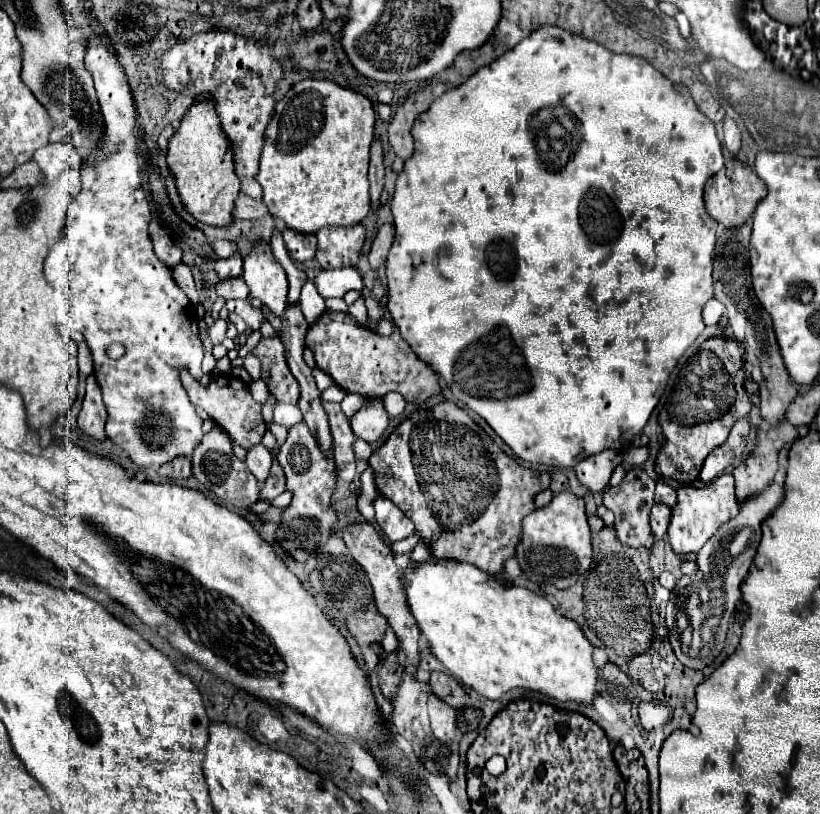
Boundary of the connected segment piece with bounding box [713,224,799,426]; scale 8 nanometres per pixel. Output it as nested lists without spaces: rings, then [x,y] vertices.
[[[745,224],[737,230],[723,230],[717,238],[715,246],[715,268],[713,268],[713,280],[715,280],[715,298],[725,304],[729,326],[733,330],[733,336],[743,342],[745,346],[745,362],[751,372],[751,378],[761,388],[761,418],[769,426],[777,426],[785,420],[785,410],[789,408],[789,402],[797,398],[797,388],[793,386],[789,374],[785,374],[785,362],[781,362],[781,350],[777,350],[777,338],[773,334],[771,318],[765,312],[765,308],[759,304],[757,296],[753,294],[751,286],[751,270],[749,270],[749,236],[751,226]]]

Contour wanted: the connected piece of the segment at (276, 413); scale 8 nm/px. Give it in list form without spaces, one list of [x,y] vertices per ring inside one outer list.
[[[277,402],[275,410],[273,410],[273,422],[275,422],[275,424],[285,426],[285,428],[291,428],[291,426],[295,426],[295,424],[301,422],[301,420],[303,420],[303,416],[301,416],[299,406]]]

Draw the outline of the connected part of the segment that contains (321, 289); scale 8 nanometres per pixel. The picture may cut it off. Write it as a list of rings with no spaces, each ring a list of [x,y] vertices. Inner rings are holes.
[[[335,268],[335,270],[321,270],[315,278],[313,284],[323,300],[329,298],[343,298],[345,292],[349,290],[363,290],[361,276],[355,268]]]

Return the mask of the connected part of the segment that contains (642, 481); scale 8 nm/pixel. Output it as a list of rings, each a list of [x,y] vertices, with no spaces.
[[[639,466],[631,468],[623,482],[615,488],[607,488],[603,492],[603,504],[613,510],[615,514],[615,532],[617,532],[617,540],[625,546],[631,546],[631,548],[641,548],[645,546],[647,550],[653,548],[653,532],[651,532],[651,526],[649,526],[649,512],[651,512],[651,506],[653,506],[653,492],[655,492],[655,480],[649,478]]]

